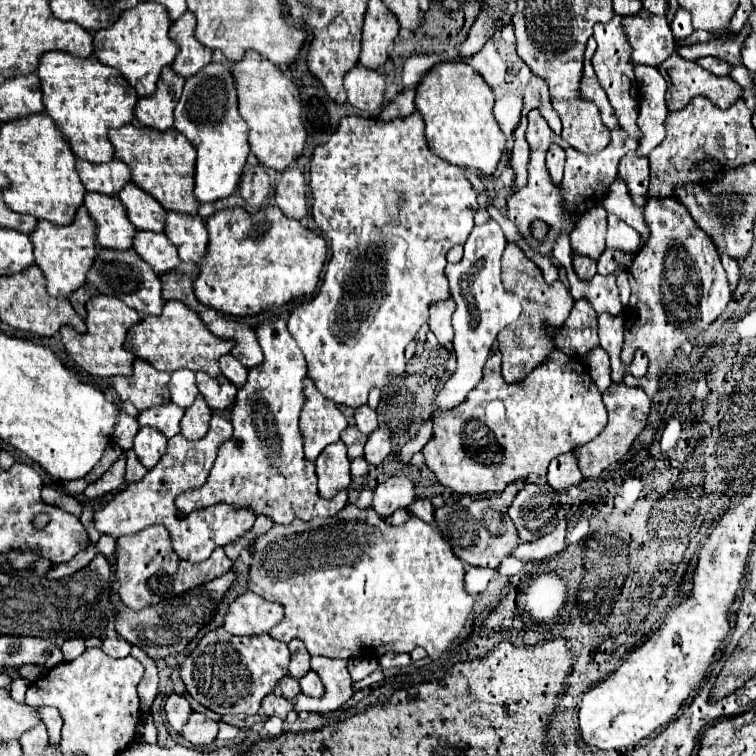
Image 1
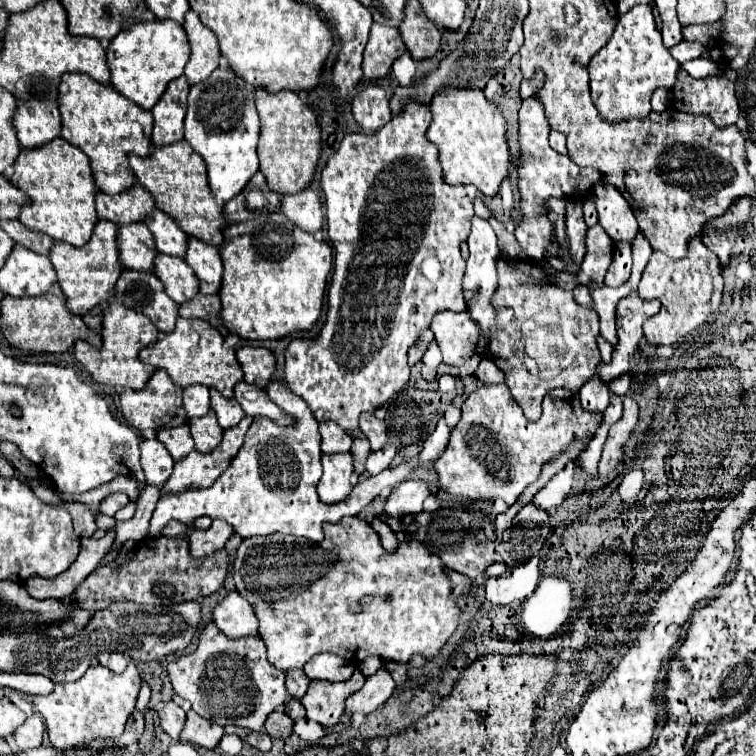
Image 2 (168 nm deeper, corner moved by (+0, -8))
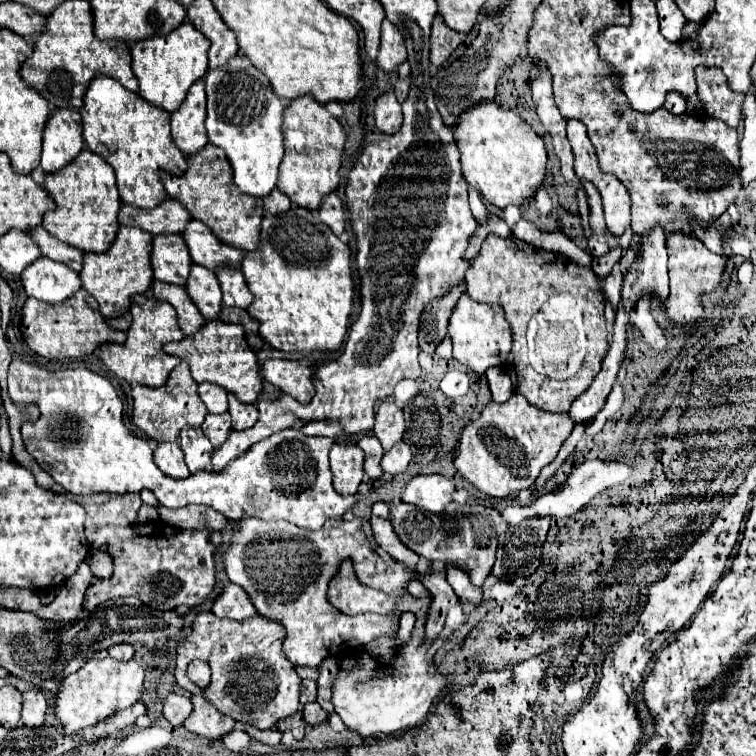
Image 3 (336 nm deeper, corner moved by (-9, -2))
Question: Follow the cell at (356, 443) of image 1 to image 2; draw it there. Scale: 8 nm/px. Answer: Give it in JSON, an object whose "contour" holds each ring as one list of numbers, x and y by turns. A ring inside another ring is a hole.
{"contour":[[356,437,354,443,352,443,352,449,350,449,352,457,354,457,354,471,360,475,366,467,366,457,370,455,370,443,364,439,364,437]]}

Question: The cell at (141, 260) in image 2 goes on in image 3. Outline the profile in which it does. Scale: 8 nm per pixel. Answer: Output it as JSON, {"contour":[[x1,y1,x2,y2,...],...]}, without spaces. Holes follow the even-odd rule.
{"contour":[[153,235,151,243,151,267,155,273,155,279,167,281,173,285,185,285,189,267,191,267,191,255,187,253,187,247,183,245,181,235]]}

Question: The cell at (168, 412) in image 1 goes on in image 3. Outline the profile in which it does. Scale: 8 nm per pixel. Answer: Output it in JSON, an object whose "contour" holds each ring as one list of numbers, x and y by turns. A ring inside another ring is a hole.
{"contour":[[183,427,179,433,179,445,185,453,185,463,191,473,213,471,211,467,213,445,207,441,201,427]]}

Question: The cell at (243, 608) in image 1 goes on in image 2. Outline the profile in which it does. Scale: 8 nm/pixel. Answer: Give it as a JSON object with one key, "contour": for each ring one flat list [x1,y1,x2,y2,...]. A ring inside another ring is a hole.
{"contour":[[230,591,212,611,212,619,220,631,238,639,246,635,258,635,258,619,250,603,236,591]]}

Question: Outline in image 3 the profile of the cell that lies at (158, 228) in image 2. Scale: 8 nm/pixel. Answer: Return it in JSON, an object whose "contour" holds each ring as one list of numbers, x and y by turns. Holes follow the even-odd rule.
{"contour":[[199,219,187,221,187,227,181,235,185,239,189,253,191,253,191,259,197,265,203,265,207,269,215,269,223,263,239,267,239,261,243,259,241,249,229,247,229,245,221,243,219,239,215,239,211,229,207,229,207,225,201,223]]}

